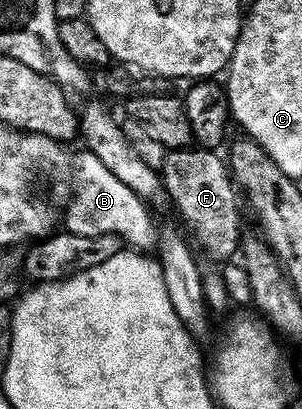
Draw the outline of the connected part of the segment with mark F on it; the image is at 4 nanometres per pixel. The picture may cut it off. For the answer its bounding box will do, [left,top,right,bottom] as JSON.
[159,147,243,263]

